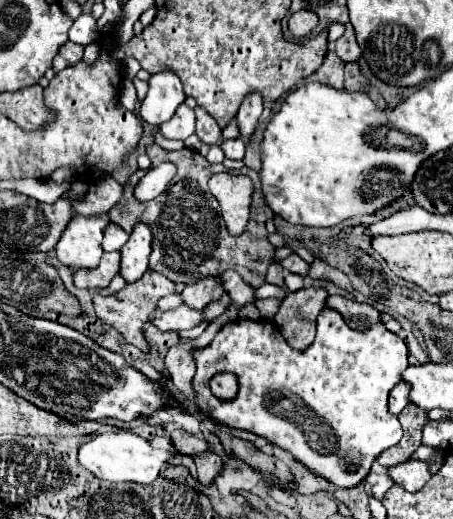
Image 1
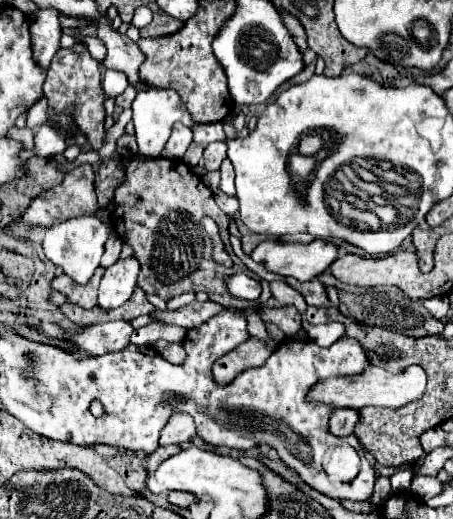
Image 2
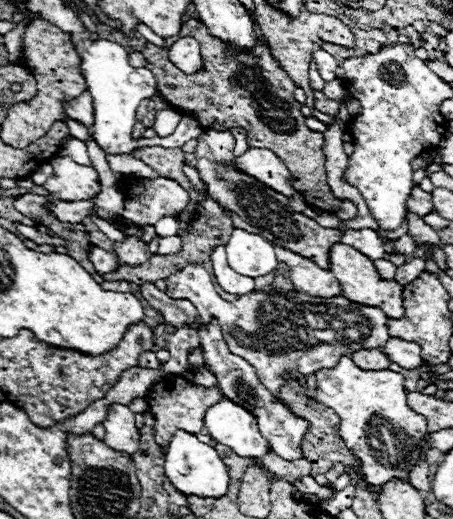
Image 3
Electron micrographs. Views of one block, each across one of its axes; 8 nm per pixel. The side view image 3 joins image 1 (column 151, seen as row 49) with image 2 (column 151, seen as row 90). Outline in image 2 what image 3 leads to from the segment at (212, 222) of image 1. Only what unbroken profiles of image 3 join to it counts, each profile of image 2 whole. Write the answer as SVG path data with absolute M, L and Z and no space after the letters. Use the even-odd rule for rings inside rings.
M150 158L130 160L124 164L124 184L116 190L116 208L112 212L112 226L116 234L128 242L140 260L138 286L156 294L162 300L170 300L184 292L206 292L210 302L224 304L228 308L248 308L248 300L234 298L224 278L230 276L230 268L214 264L210 258L212 242L204 232L200 218L210 216L220 228L220 236L230 246L228 216L220 208L212 208L212 192L182 160Z

